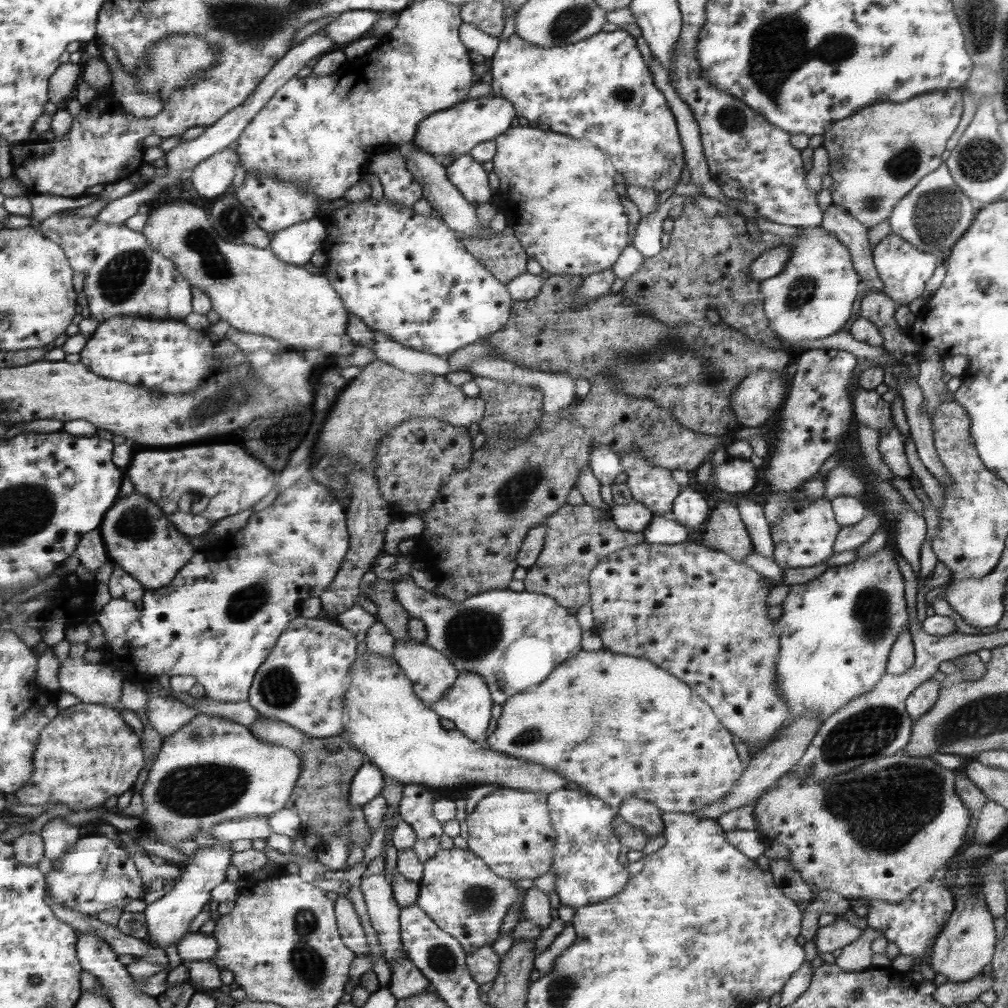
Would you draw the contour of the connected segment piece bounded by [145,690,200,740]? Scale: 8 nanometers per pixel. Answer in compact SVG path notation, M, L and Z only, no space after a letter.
M147 690L145 693L149 696L149 708L145 711L149 724L161 733L164 740L191 722L195 715L200 714L195 705L187 705L185 702L178 701L177 698L165 699Z

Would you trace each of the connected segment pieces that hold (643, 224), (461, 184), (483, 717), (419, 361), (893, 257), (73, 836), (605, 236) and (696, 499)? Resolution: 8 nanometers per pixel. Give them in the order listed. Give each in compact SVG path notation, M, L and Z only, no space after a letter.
M658 193L655 204L655 212L653 214L645 214L639 220L639 224L635 228L633 240L630 244L641 253L643 258L655 256L661 250L661 225L667 217L669 208L677 204L681 204L683 199L680 196L671 196L667 193Z
M465 154L455 158L447 169L448 180L459 189L465 200L477 207L488 203L493 193L487 183L487 166Z
M459 672L456 676L456 683L445 692L445 695L437 703L429 704L437 716L451 720L457 731L463 732L469 740L479 743L486 738L484 734L491 719L489 712L491 705L493 705L491 690L485 687L483 677L476 672Z
M374 330L371 332L375 333L373 354L380 361L395 366L403 372L409 372L409 374L444 376L450 372L445 358L409 350L393 342L386 334L374 332Z
M890 232L872 249L872 261L881 281L882 292L899 302L910 302L924 291L924 284L931 276L939 256L925 253L913 248L908 242L901 240Z
M54 816L50 818L42 828L41 836L46 844L46 856L54 862L63 856L78 840L84 835L75 828L73 824L67 822L64 816Z
M529 126L509 127L503 135L497 137L494 141L496 152L493 158L489 161L489 168L498 176L500 185L497 192L501 193L501 202L505 204L507 211L505 216L508 218L509 225L507 231L511 232L515 238L519 238L520 244L524 247L527 256L536 260L542 270L550 272L552 275L591 275L594 272L604 271L609 269L609 266L617 260L619 252L623 250L623 246L627 246L627 216L623 212L623 206L619 204L615 192L613 192L613 180L611 176L607 176L607 168L605 168L605 154L597 149L595 145L587 143L584 139L573 140L571 137L561 135L555 132L544 132Z
M688 485L680 487L680 494L672 504L674 520L687 529L697 528L703 524L709 514L709 507L705 503L706 495L690 488Z

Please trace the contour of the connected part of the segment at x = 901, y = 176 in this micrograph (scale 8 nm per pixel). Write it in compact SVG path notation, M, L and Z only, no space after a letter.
M959 89L929 92L905 102L885 102L863 108L848 119L833 123L822 136L821 146L827 151L828 175L832 178L831 191L833 206L847 212L859 224L870 229L888 220L893 208L929 172L941 164L941 154L945 152L945 142L957 128L961 116L961 94Z

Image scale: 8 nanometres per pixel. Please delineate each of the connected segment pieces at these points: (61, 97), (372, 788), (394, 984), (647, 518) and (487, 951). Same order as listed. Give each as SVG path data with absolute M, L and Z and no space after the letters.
M83 62L63 63L49 83L49 100L59 109L67 109L69 101L76 95L77 85L84 74Z
M371 763L362 764L353 776L352 787L349 788L350 803L361 807L374 796L381 793L385 777L381 771Z
M403 948L400 958L387 962L387 964L390 966L390 979L386 989L396 1000L407 998L421 991L432 990L431 984L419 972L419 969L413 966Z
M631 501L609 508L613 524L625 532L642 532L654 517L644 504Z
M485 945L473 952L467 952L465 962L470 977L481 985L491 982L497 976L500 958L490 945Z

